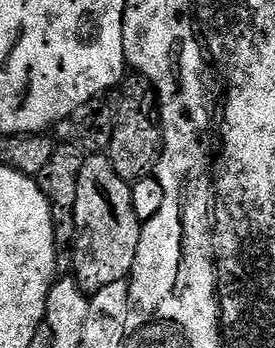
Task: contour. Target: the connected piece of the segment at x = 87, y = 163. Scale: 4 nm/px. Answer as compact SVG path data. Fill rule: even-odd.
M89 153L82 158L73 216L77 233L71 247L71 275L82 291L92 293L107 289L107 285L115 285L115 281L128 280L133 273L143 223L135 215L130 184L115 173L108 154Z

